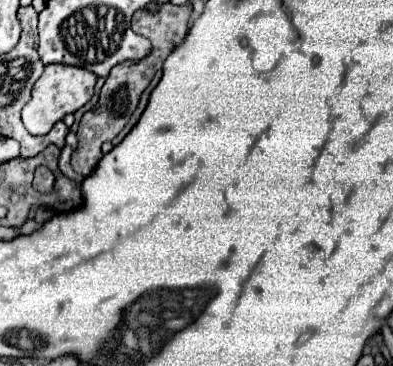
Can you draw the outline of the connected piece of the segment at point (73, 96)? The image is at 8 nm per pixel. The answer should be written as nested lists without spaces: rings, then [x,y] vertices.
[[[46,65],[42,77],[36,81],[32,89],[32,99],[22,109],[22,121],[32,135],[46,135],[56,121],[60,121],[66,113],[78,111],[86,101],[90,101],[96,85],[96,75],[84,71],[82,67],[68,65]]]

